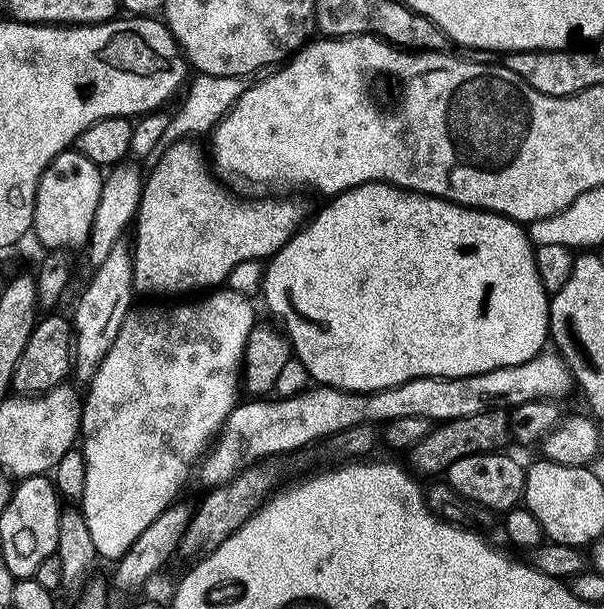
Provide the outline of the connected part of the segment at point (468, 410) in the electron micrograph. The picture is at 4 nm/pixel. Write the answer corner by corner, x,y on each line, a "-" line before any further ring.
550,351
534,356
529,362
489,370
485,374
418,376
409,382
384,386
373,392
349,392
339,386
311,386
308,392
303,392
300,396
287,396
284,400
251,398
248,399
248,404
236,403
233,411
225,418
223,427
219,429
219,435
215,437
213,443
206,449
205,455
200,459
197,465
197,476
199,472
199,480
205,486
203,488
210,490
219,484
228,483
240,471
261,460
282,457
282,452
295,452
298,448
313,443
314,440
326,441
359,423
373,423
377,426
382,422
399,418
425,418
432,422
444,422
481,414
487,409
510,410
525,402
560,398
559,396
565,395
570,388
573,388
573,377
563,357

